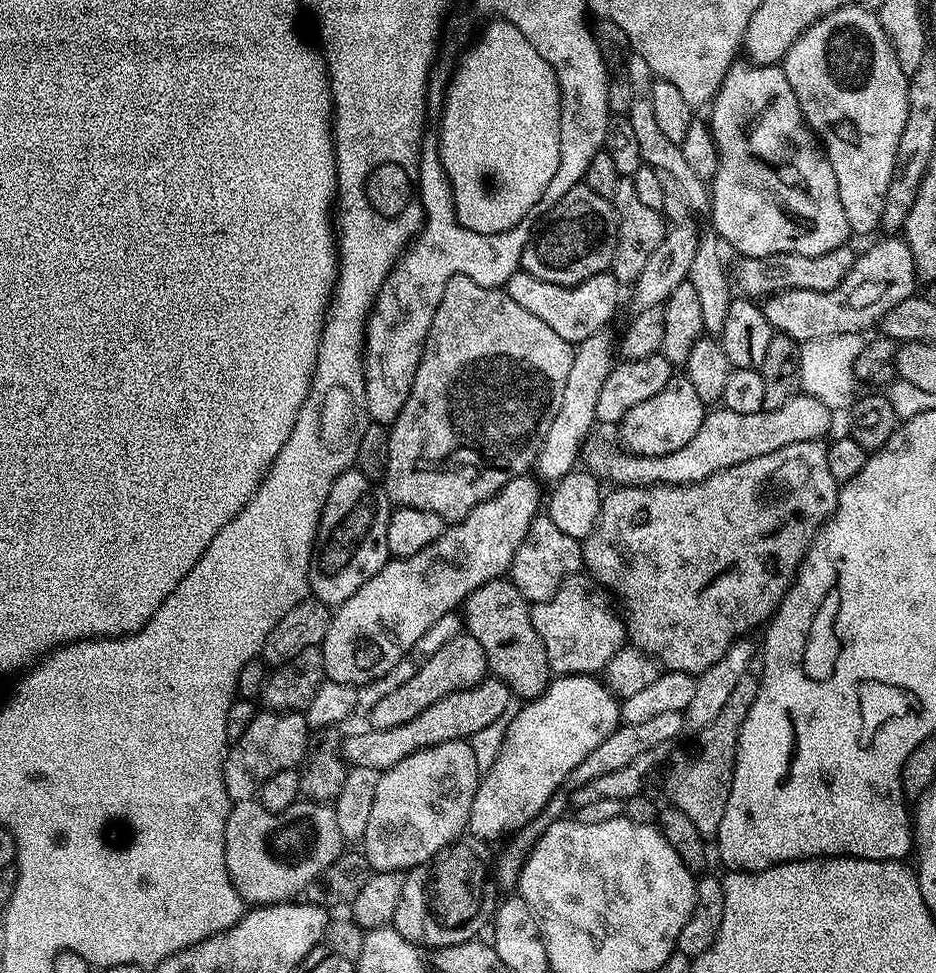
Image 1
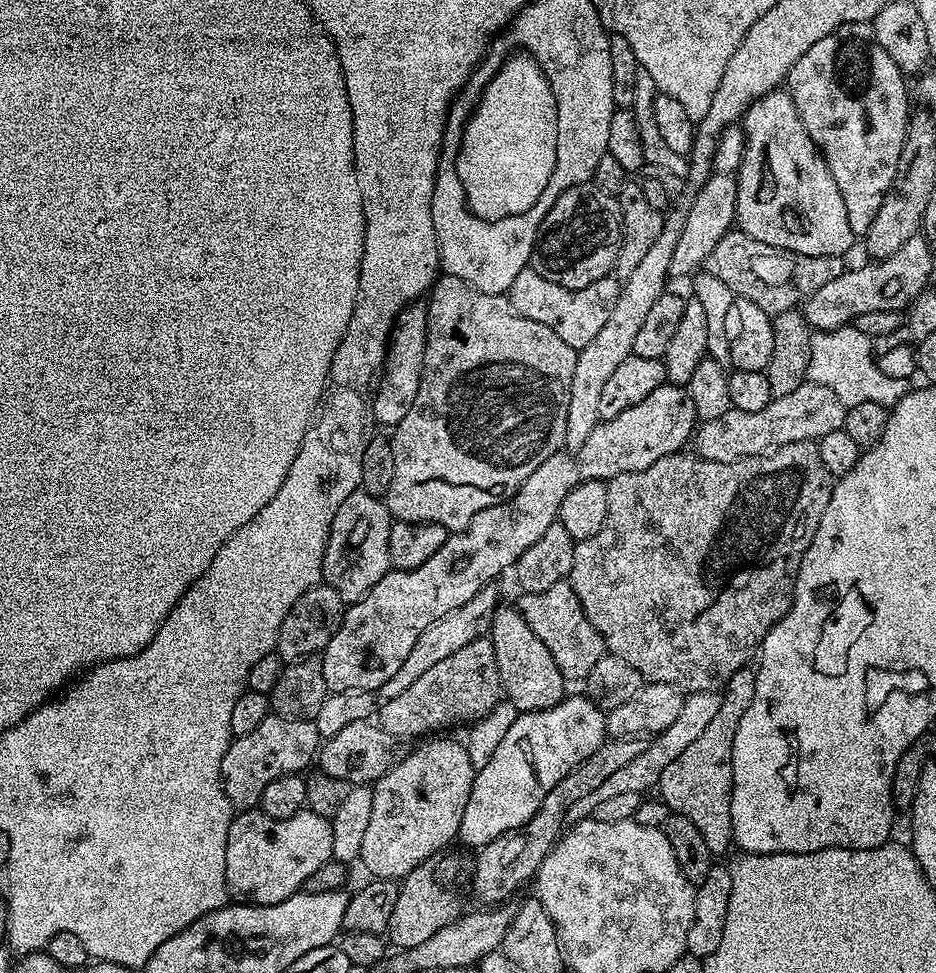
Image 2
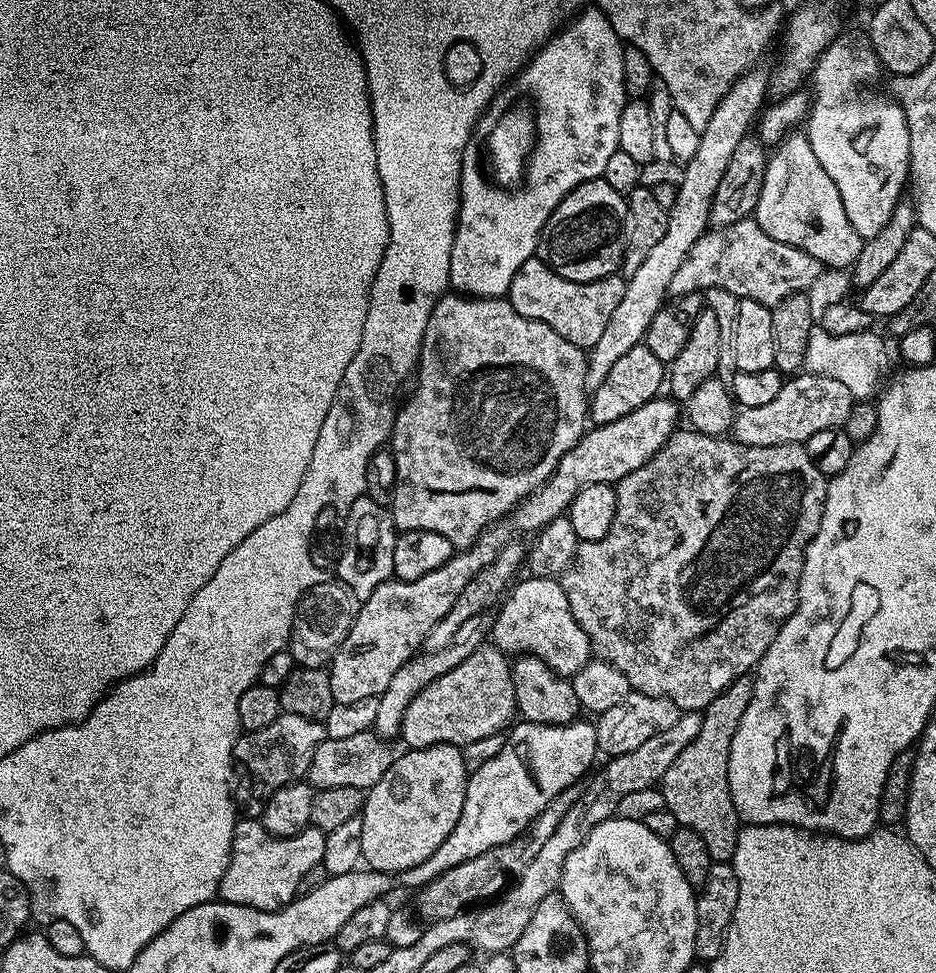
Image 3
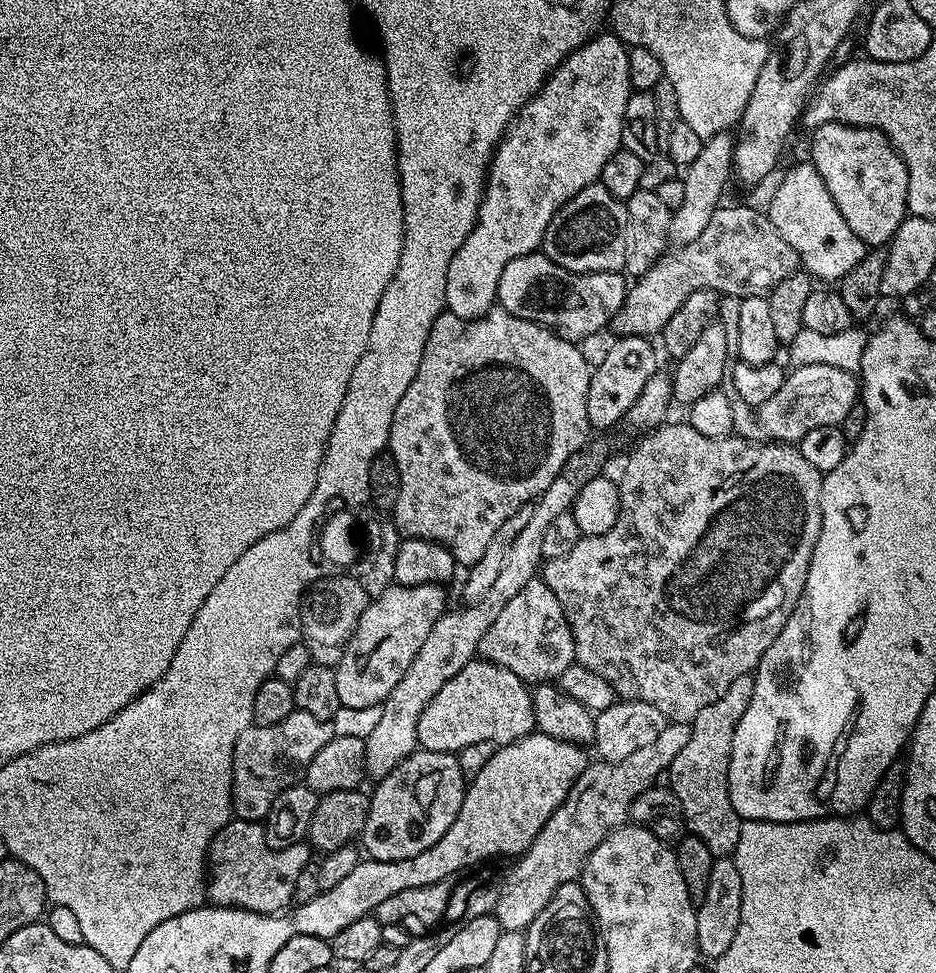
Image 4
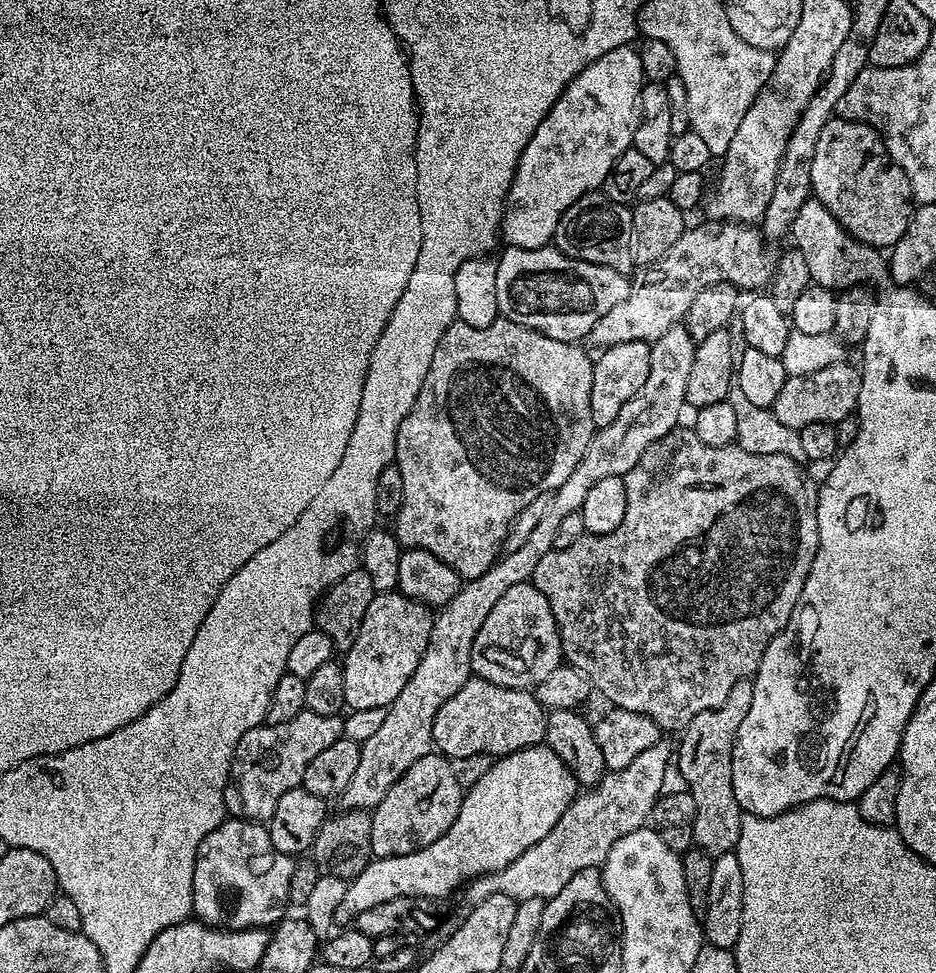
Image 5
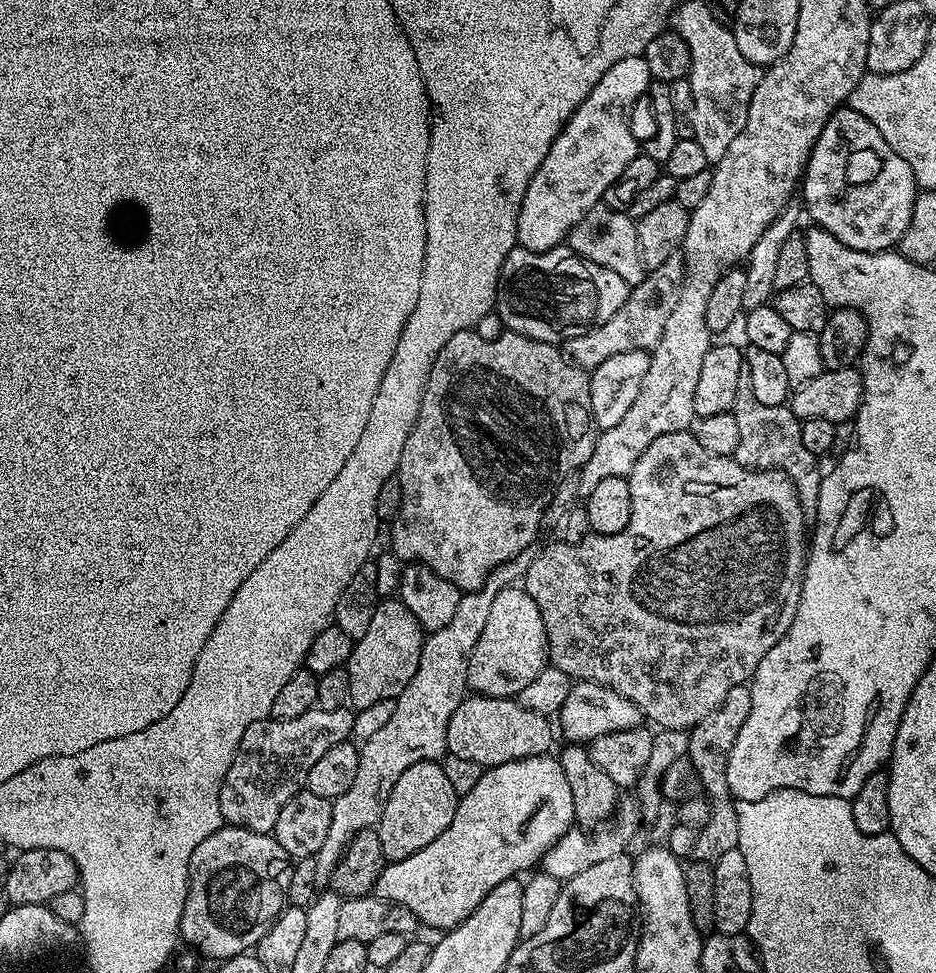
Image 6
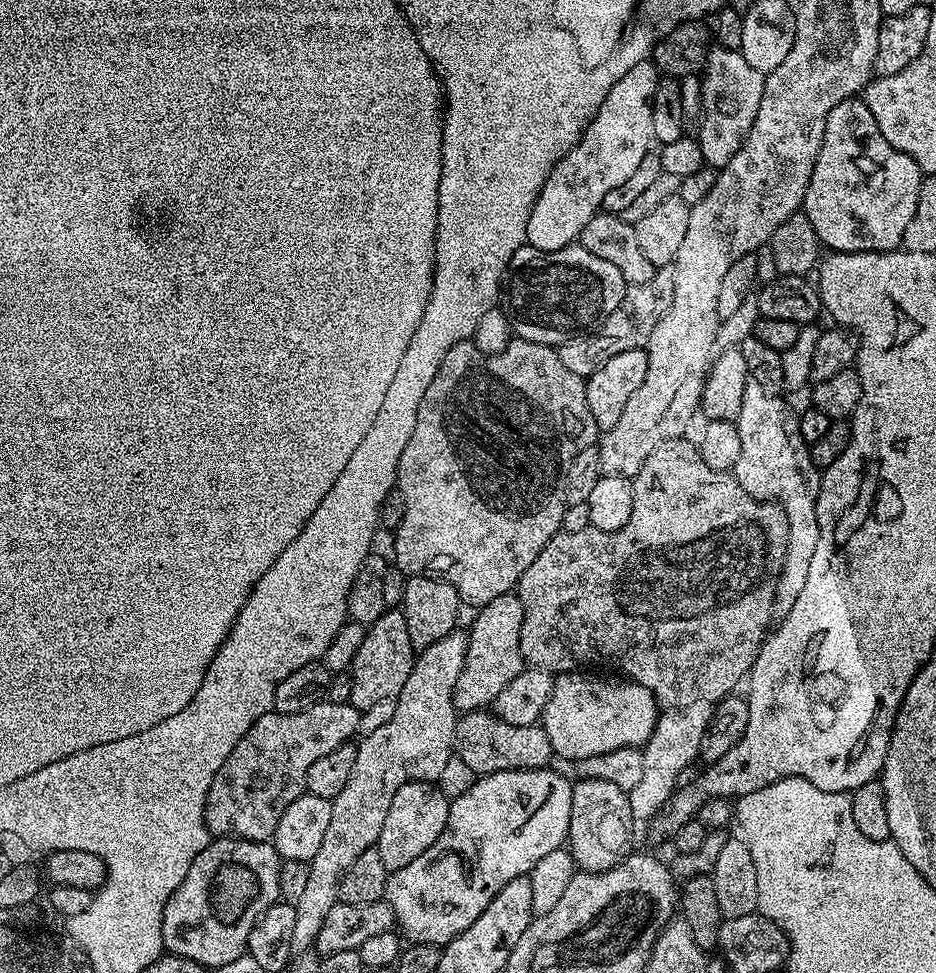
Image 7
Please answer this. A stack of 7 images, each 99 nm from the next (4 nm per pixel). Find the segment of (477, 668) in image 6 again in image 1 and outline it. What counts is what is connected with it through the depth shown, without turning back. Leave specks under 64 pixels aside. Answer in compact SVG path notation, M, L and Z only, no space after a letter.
M577 574L562 582L554 598L531 605L534 630L538 630L538 638L542 638L542 646L546 646L548 667L556 676L590 676L603 673L606 662L610 662L610 658L614 658L614 654L618 654L618 650L625 647L626 625L621 613L608 608L603 595L605 596L605 593L591 576Z

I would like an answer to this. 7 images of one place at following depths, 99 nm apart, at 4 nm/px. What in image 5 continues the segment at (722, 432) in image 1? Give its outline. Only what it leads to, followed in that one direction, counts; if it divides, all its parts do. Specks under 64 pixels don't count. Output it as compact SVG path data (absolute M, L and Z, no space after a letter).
M845 362L826 366L826 370L814 370L814 374L788 377L771 410L782 426L797 430L802 426L810 426L810 422L830 422L835 425L842 418L855 413L859 393L860 368Z

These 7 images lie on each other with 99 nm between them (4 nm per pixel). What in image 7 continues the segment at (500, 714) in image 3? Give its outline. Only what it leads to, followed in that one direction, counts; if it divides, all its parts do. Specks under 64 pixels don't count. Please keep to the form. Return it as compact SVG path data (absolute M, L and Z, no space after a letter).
M491 711L465 712L456 721L456 729L452 735L454 754L470 766L480 776L489 776L495 772L510 770L534 770L549 767L554 760L550 746L550 738L546 738L546 730L539 723L530 726L514 726L510 722L502 722Z

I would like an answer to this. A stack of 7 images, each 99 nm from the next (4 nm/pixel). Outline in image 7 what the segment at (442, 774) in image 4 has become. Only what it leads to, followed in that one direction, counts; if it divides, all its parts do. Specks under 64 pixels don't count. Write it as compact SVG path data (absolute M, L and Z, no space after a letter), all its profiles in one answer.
M411 780L400 787L398 794L394 794L375 846L378 858L382 858L382 866L386 866L390 874L402 870L402 866L410 866L414 858L426 854L426 850L438 842L438 834L442 834L446 826L449 803L449 796L442 794L439 786L422 780Z

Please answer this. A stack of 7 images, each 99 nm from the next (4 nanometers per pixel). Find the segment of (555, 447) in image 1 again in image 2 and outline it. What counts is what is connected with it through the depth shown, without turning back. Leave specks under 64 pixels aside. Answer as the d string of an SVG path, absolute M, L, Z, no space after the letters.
M669 211L664 217L664 229L662 234L658 234L658 242L650 246L650 251L638 262L638 270L630 273L630 278L622 281L618 302L614 310L610 313L610 319L602 330L598 330L598 335L586 342L584 348L576 353L576 365L574 366L574 378L570 382L570 402L566 410L566 434L564 443L569 449L574 450L590 438L590 430L601 421L598 414L598 405L602 390L606 386L606 381L614 375L614 369L621 363L626 362L626 358L632 355L634 338L638 334L638 329L646 323L646 317L654 307L654 302L666 290L664 282L669 281L668 267L670 258L674 258L674 246L678 246L678 238L682 234L684 226L683 211Z

